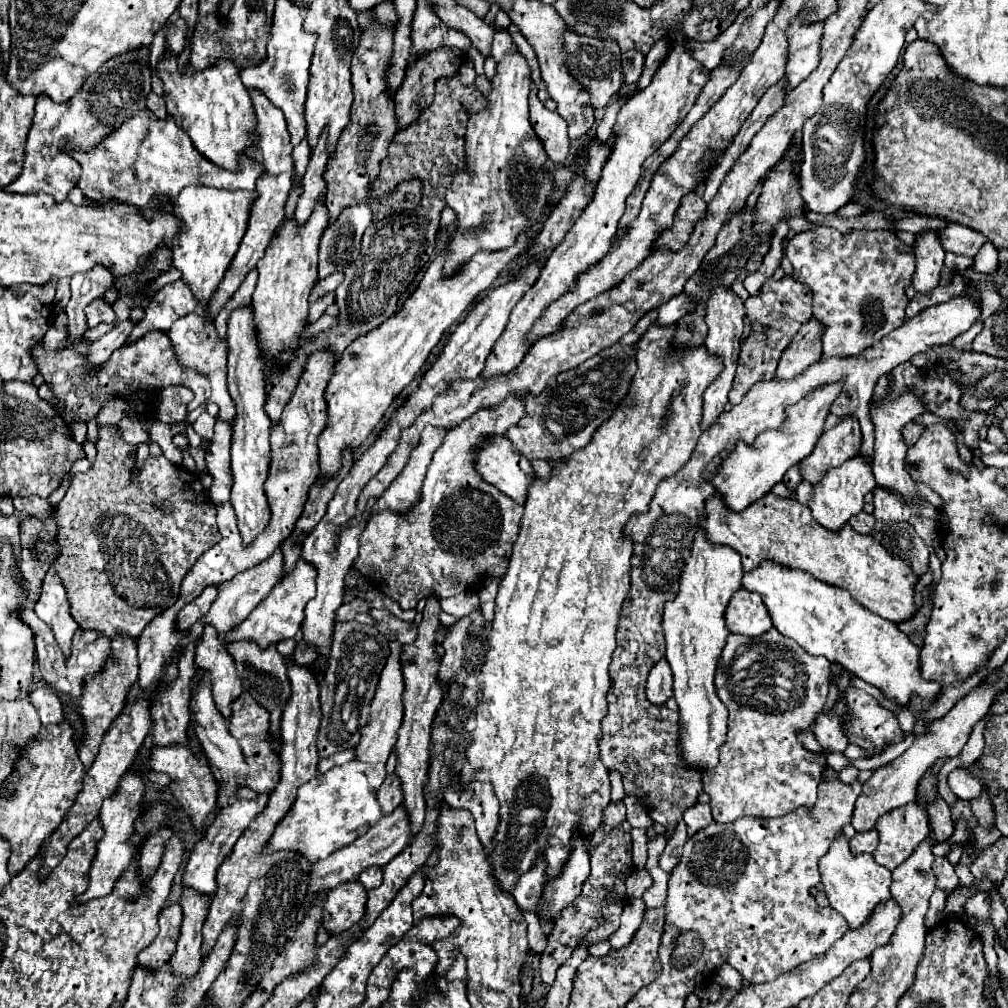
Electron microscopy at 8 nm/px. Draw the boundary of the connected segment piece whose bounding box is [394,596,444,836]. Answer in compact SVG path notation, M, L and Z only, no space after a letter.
M432 596L426 602L424 608L424 618L418 628L418 638L412 644L402 646L402 676L404 676L404 722L398 732L398 740L394 744L396 752L396 774L402 780L402 806L410 810L410 832L416 836L422 828L424 822L424 796L422 796L422 786L428 780L428 766L430 766L430 732L432 732L432 722L436 716L436 708L440 706L444 698L444 688L436 680L436 672L440 666L440 660L434 656L436 650L436 634L438 634L438 614L440 614L440 604Z

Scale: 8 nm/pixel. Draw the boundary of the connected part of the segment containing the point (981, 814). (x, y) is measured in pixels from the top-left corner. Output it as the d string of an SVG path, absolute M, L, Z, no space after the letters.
M982 790L982 796L978 800L972 800L970 806L972 806L972 812L974 812L980 826L984 826L984 828L994 826L994 808L990 804L990 798L988 798L986 790Z

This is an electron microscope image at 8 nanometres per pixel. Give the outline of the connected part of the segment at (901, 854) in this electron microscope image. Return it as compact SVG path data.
M908 802L906 806L880 816L876 830L880 842L874 850L874 860L884 868L894 870L930 834L928 814L918 802Z

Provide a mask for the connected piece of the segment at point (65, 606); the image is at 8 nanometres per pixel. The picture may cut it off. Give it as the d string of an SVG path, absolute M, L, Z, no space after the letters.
M54 568L48 570L48 574L42 582L42 592L36 602L34 612L38 614L40 620L44 620L52 628L56 642L62 648L62 654L66 654L66 658L68 658L70 646L72 646L72 636L80 626L74 622L74 618L70 614L70 602L68 602L66 590L62 586L62 580L54 572Z

